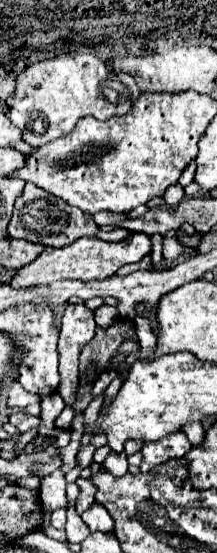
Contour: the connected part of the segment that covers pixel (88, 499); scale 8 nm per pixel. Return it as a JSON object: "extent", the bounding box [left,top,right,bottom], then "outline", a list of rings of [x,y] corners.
{"extent":[75,478,95,514],"outline":[[[79,478],[77,484],[79,484],[81,492],[79,492],[79,496],[77,496],[75,510],[77,510],[77,514],[83,514],[83,512],[95,502],[95,486],[93,486],[89,480],[83,480],[83,478]]]}

